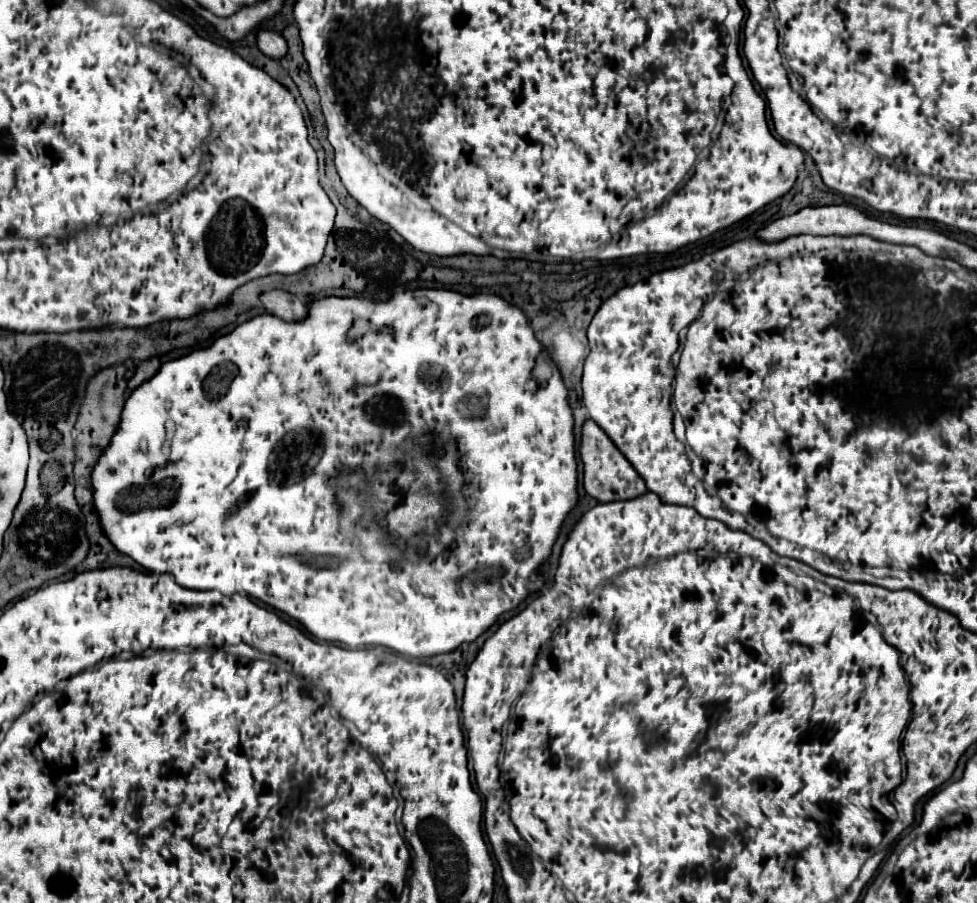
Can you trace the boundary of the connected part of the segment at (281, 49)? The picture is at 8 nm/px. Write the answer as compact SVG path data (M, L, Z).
M257 29L255 35L257 35L257 47L265 55L275 57L275 59L283 59L285 57L287 43L285 43L285 39L279 33L275 33L271 29Z

